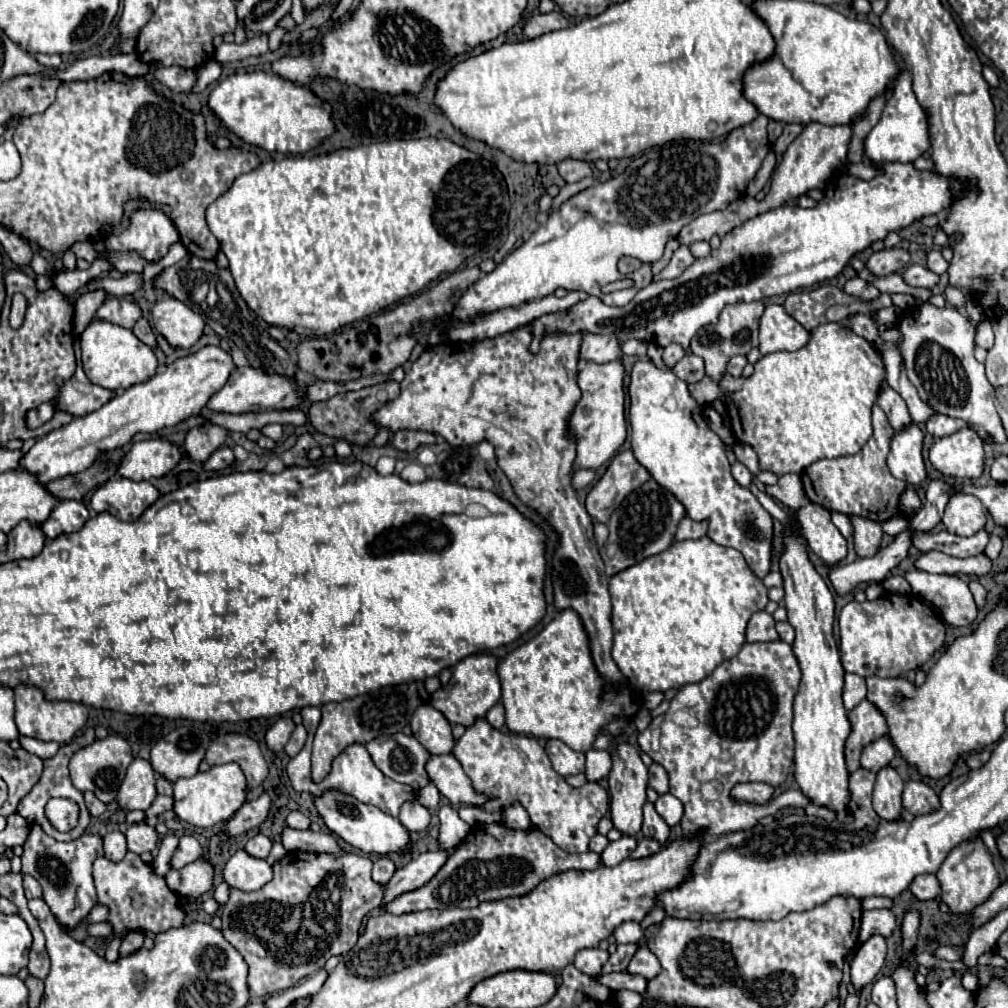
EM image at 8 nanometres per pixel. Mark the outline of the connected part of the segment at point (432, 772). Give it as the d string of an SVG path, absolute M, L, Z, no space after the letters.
M453 754L431 756L431 760L427 762L427 774L451 804L483 806L491 800L489 796L473 788L469 776L465 774L465 770Z

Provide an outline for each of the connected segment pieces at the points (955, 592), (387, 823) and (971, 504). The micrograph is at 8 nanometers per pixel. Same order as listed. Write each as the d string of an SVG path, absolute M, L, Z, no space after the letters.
M909 571L905 578L912 594L922 598L951 626L971 626L977 618L977 606L969 586L956 575L935 575Z
M325 792L323 796L319 796L315 800L315 806L321 814L321 818L325 820L327 828L341 836L347 844L351 844L353 848L361 850L363 854L377 854L377 856L389 856L389 854L405 854L411 852L409 846L409 830L393 816L381 812L375 806L363 804L353 796L345 796L341 792Z
M953 494L945 508L943 524L949 532L957 536L973 536L981 528L985 528L987 512L981 500L971 494Z

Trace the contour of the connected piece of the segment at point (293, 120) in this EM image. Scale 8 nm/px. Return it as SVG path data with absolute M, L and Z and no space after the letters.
M245 72L233 74L219 82L209 96L209 108L219 120L249 144L261 146L267 152L305 154L311 148L327 140L333 128L333 108L319 96L313 96L309 88L293 84L273 72Z

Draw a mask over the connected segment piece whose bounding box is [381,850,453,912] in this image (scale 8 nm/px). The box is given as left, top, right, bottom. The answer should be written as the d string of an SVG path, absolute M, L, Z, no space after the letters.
M437 850L437 852L415 854L415 856L409 860L409 864L403 864L403 866L393 874L391 882L385 886L383 902L381 902L381 910L385 912L385 904L389 904L389 900L395 900L397 896L401 896L401 892L413 892L413 890L425 886L425 884L427 884L427 882L429 882L437 872L439 872L439 868L445 864L445 860L447 860L447 856L449 856L451 852L453 852L453 850L449 850L449 852L441 852L441 850Z

